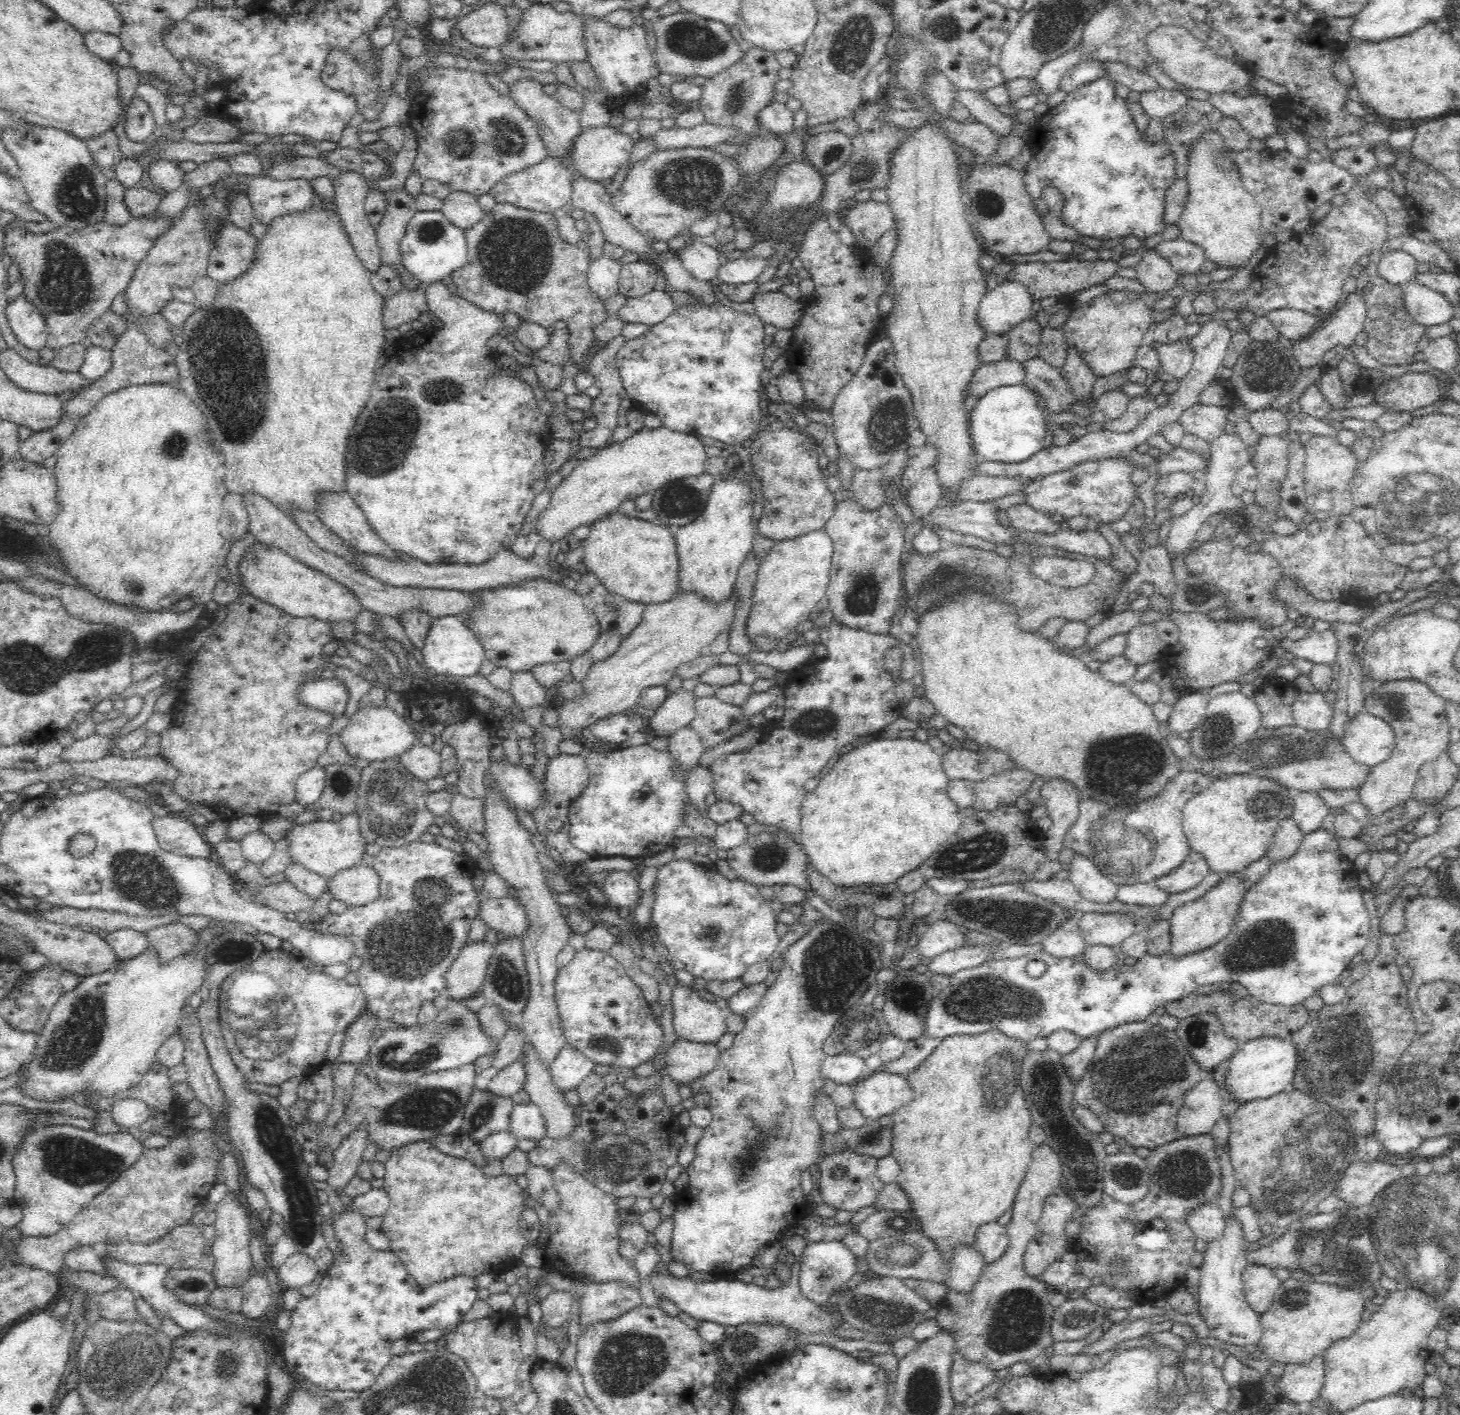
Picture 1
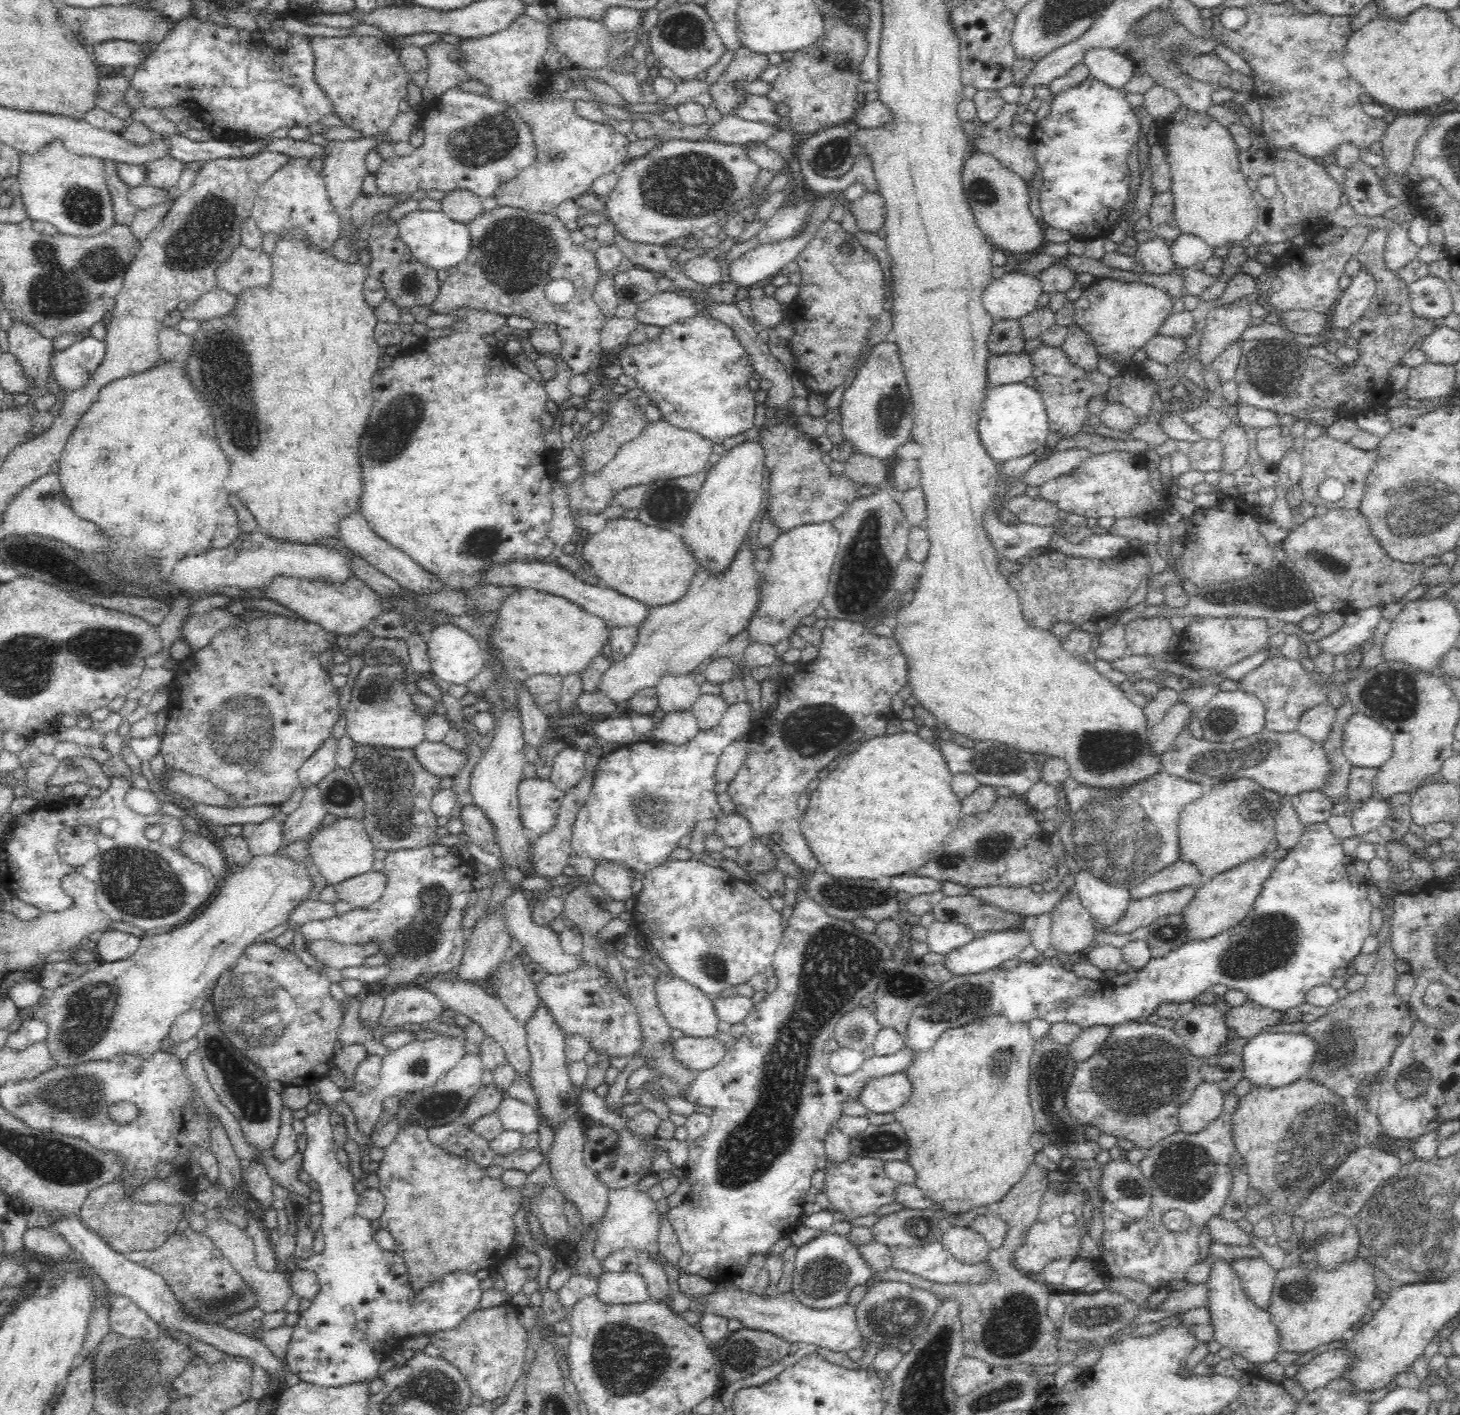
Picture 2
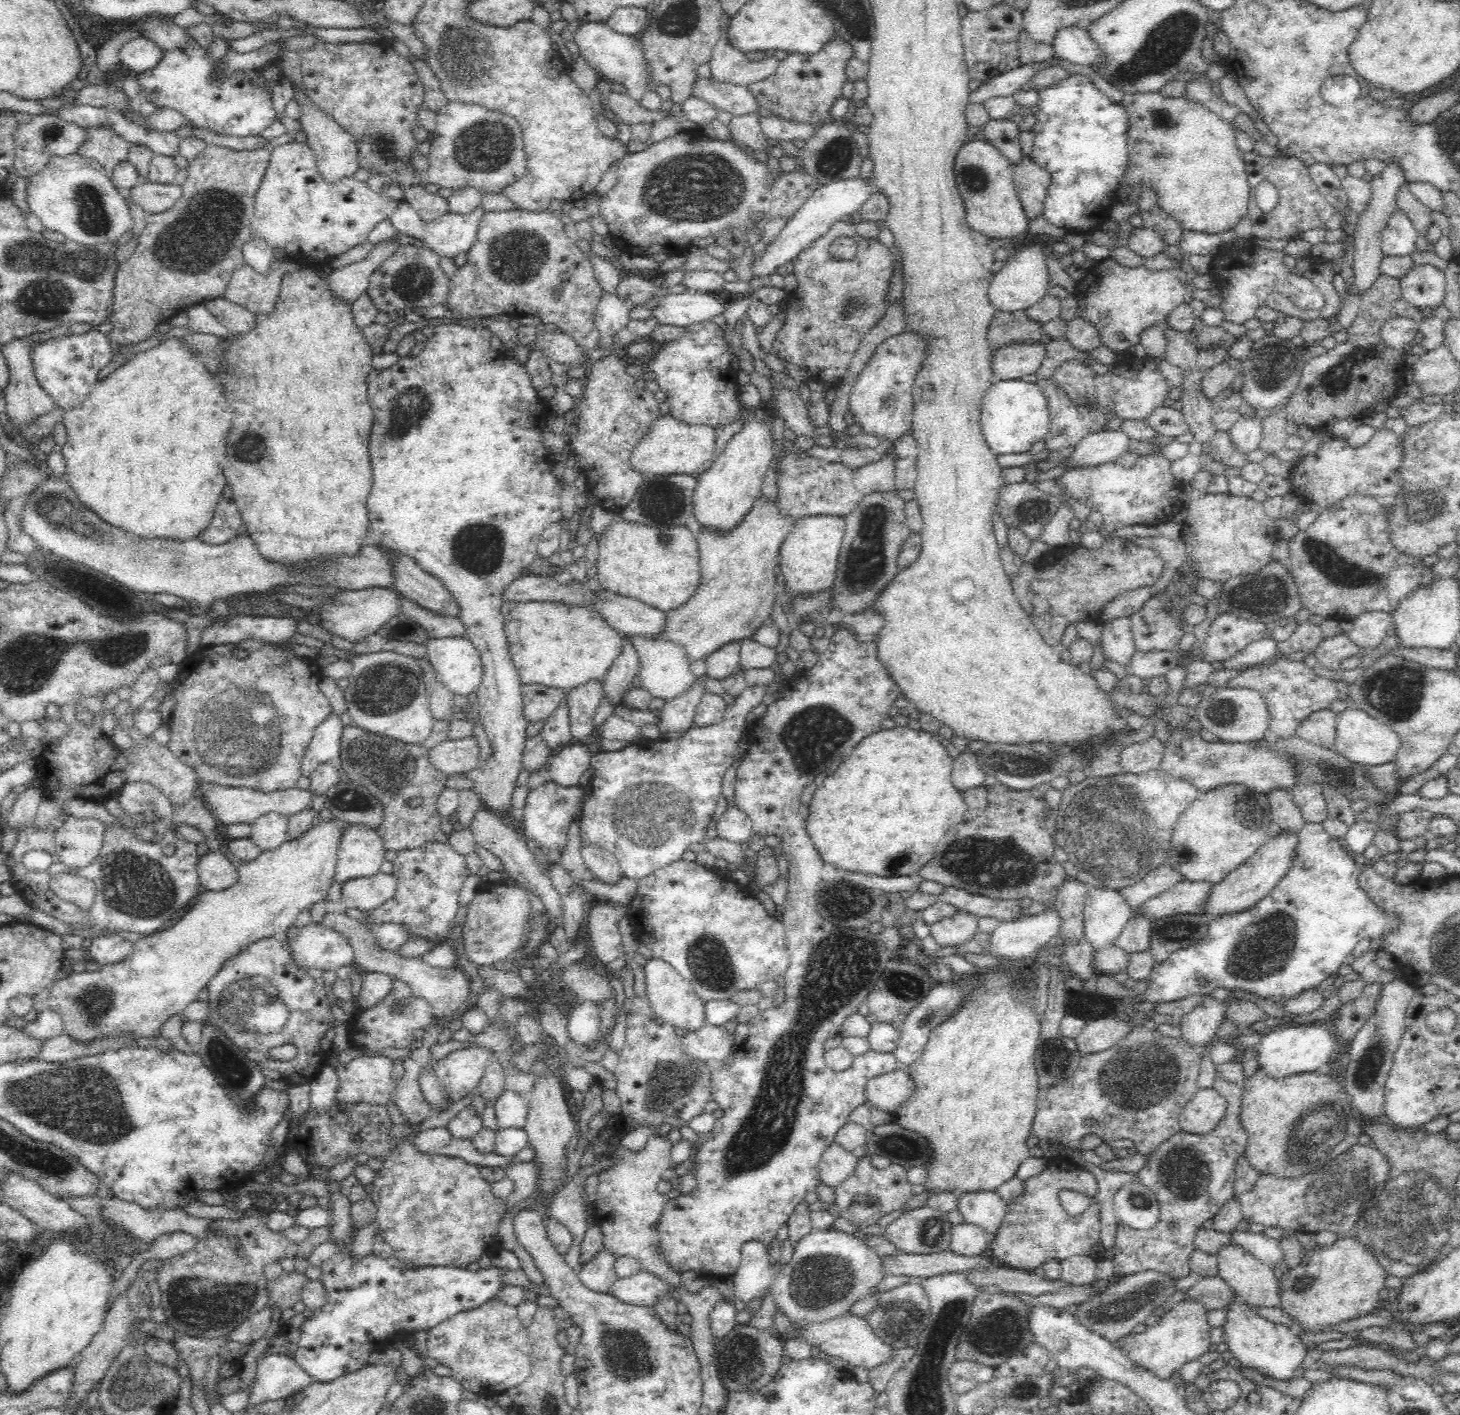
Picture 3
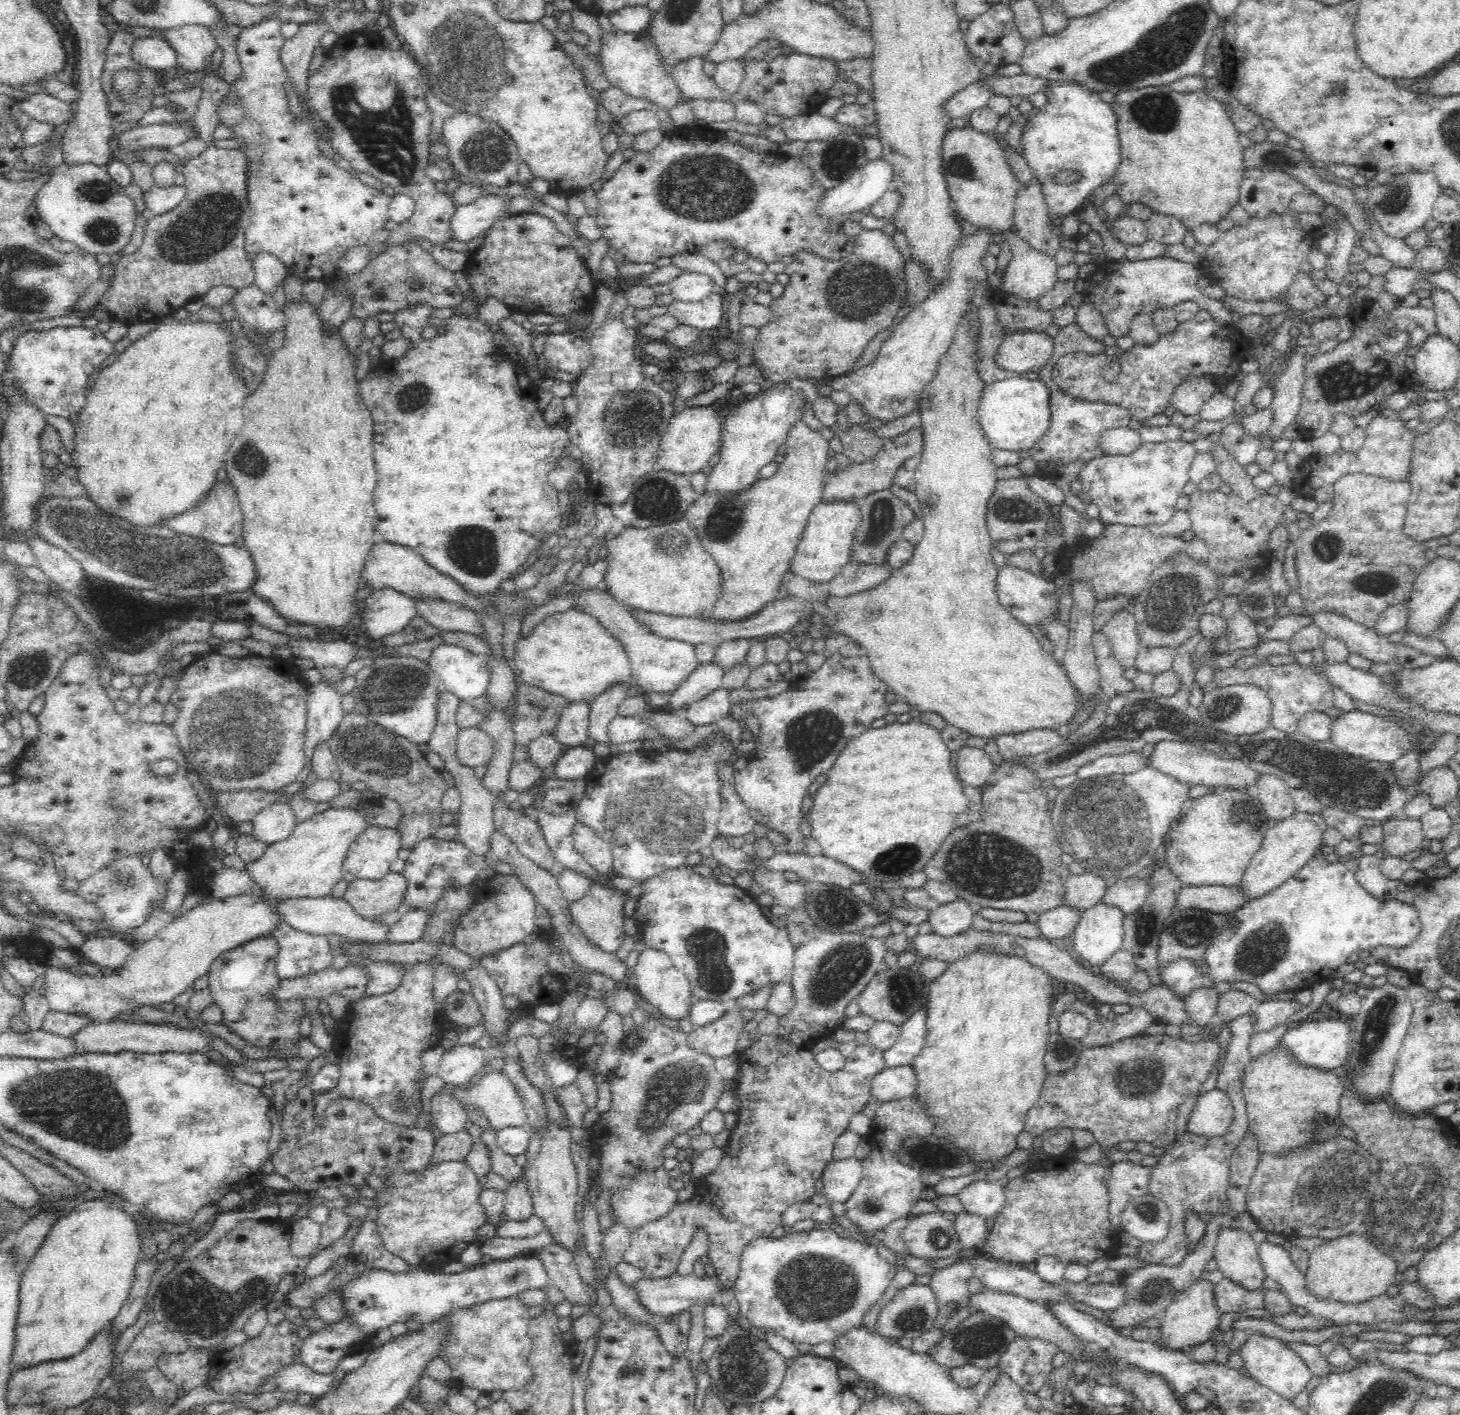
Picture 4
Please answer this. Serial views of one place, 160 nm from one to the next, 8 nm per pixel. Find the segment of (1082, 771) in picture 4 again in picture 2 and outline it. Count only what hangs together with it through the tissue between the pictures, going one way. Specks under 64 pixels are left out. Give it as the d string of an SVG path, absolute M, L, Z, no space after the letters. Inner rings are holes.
M1176 703L1166 711L1164 718L1151 728L1149 746L1152 748L1152 755L1158 757L1170 749L1176 739L1176 734L1182 730L1186 720L1190 718L1190 711L1188 710L1190 707L1186 703Z

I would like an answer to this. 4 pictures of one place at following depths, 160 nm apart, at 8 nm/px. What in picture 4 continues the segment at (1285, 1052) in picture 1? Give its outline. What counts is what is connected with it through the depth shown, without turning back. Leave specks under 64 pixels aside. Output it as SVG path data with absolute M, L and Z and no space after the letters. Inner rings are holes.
M1332 1013L1327 1020L1316 1022L1301 1021L1292 1025L1280 1040L1279 1045L1285 1046L1298 1062L1308 1067L1315 1067L1322 1071L1342 1072L1347 1065L1350 1054L1351 1026L1342 1020L1343 1016Z

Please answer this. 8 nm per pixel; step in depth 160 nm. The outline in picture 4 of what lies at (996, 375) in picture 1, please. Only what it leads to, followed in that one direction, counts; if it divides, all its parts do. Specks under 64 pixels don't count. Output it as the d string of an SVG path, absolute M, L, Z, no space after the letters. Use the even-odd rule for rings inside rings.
M1020 328L1006 334L995 354L995 363L1016 375L1037 372L1050 360L1053 348L1052 336Z

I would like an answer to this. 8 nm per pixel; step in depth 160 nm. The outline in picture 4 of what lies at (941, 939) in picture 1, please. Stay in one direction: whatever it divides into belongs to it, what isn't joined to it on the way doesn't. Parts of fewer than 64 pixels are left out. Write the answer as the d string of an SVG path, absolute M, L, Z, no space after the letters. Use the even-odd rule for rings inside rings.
M958 897L946 904L940 901L940 906L929 912L928 922L934 933L942 937L952 937L970 929L974 913L970 903Z

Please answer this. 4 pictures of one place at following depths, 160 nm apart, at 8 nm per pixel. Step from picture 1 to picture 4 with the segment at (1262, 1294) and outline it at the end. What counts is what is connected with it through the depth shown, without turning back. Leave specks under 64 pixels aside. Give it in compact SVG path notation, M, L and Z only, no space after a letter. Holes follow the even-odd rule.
M1222 1226L1218 1232L1214 1258L1217 1262L1217 1268L1223 1272L1226 1278L1250 1290L1256 1290L1256 1288L1264 1290L1262 1282L1266 1276L1260 1260L1258 1245L1252 1239L1250 1232L1236 1226L1233 1228Z

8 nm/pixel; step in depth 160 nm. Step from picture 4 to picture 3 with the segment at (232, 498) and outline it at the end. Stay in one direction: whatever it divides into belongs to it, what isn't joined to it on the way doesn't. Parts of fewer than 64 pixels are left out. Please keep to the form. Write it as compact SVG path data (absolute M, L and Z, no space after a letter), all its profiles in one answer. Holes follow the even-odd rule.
M219 499L217 510L210 525L197 537L202 542L216 545L238 536L238 529L243 526L240 510L233 500Z

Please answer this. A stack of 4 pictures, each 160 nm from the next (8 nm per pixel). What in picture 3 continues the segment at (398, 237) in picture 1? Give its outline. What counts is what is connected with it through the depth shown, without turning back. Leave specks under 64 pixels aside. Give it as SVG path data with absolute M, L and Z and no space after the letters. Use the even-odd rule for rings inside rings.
M412 244L399 247L394 255L384 260L370 275L366 293L374 301L376 312L411 311L445 303L449 295L451 277L439 265L439 255L427 247L422 248Z

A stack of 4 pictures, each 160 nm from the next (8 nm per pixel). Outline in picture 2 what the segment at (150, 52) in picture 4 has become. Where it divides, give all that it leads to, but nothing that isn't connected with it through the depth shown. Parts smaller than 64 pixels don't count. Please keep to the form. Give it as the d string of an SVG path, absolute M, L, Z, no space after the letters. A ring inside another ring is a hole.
M108 40L94 46L93 58L105 71L119 71L124 66L136 69L146 60L144 44L128 40Z

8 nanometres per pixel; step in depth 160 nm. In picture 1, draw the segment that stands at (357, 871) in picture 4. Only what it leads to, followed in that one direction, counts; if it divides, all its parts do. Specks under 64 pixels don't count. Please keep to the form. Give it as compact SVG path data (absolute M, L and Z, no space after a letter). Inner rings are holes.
M356 812L344 815L338 822L312 821L294 826L287 833L290 860L328 879L338 872L362 865L366 840L361 833Z

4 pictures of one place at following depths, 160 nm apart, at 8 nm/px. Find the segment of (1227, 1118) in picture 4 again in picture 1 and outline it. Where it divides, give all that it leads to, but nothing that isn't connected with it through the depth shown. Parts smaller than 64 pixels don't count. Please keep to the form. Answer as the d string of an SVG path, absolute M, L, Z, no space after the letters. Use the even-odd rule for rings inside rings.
M1205 1075L1195 1088L1186 1092L1184 1104L1177 1113L1177 1128L1183 1136L1210 1133L1215 1122L1223 1116L1223 1104L1215 1081Z

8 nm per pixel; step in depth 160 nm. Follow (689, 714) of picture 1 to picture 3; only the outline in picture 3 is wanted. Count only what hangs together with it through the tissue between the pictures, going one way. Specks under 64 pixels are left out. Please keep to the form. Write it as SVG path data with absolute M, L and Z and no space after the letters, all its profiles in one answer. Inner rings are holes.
M625 633L622 634L622 638L623 641L632 643L632 647L638 653L636 677L640 679L640 687L646 689L652 697L670 700L684 694L692 686L695 675L690 670L690 662L681 644L663 638L635 637Z

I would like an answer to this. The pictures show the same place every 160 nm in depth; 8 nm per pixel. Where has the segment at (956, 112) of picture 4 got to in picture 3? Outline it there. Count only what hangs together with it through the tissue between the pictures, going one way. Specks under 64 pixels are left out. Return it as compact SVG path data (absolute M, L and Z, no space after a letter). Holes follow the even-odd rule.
M1020 65L1014 70L991 76L990 80L982 82L976 90L970 90L968 102L969 104L984 104L985 100L995 96L1012 95L1036 74L1036 70L1038 68L1034 69L1032 65Z

